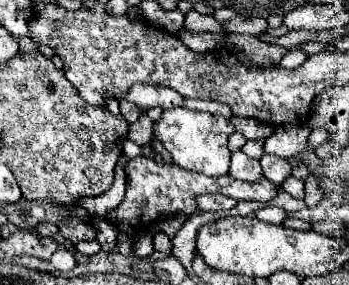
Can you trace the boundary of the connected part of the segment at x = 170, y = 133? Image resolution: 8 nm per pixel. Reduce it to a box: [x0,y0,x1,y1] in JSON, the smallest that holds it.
[153,109,233,177]

